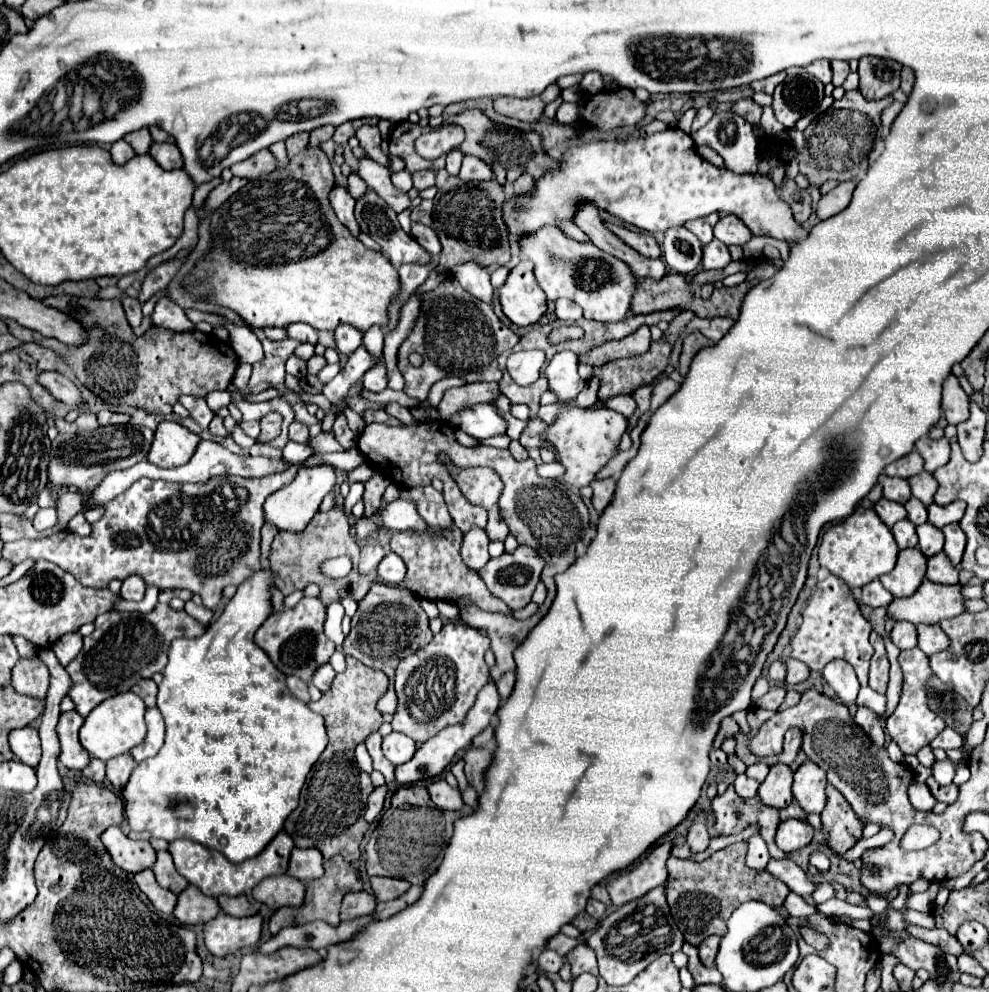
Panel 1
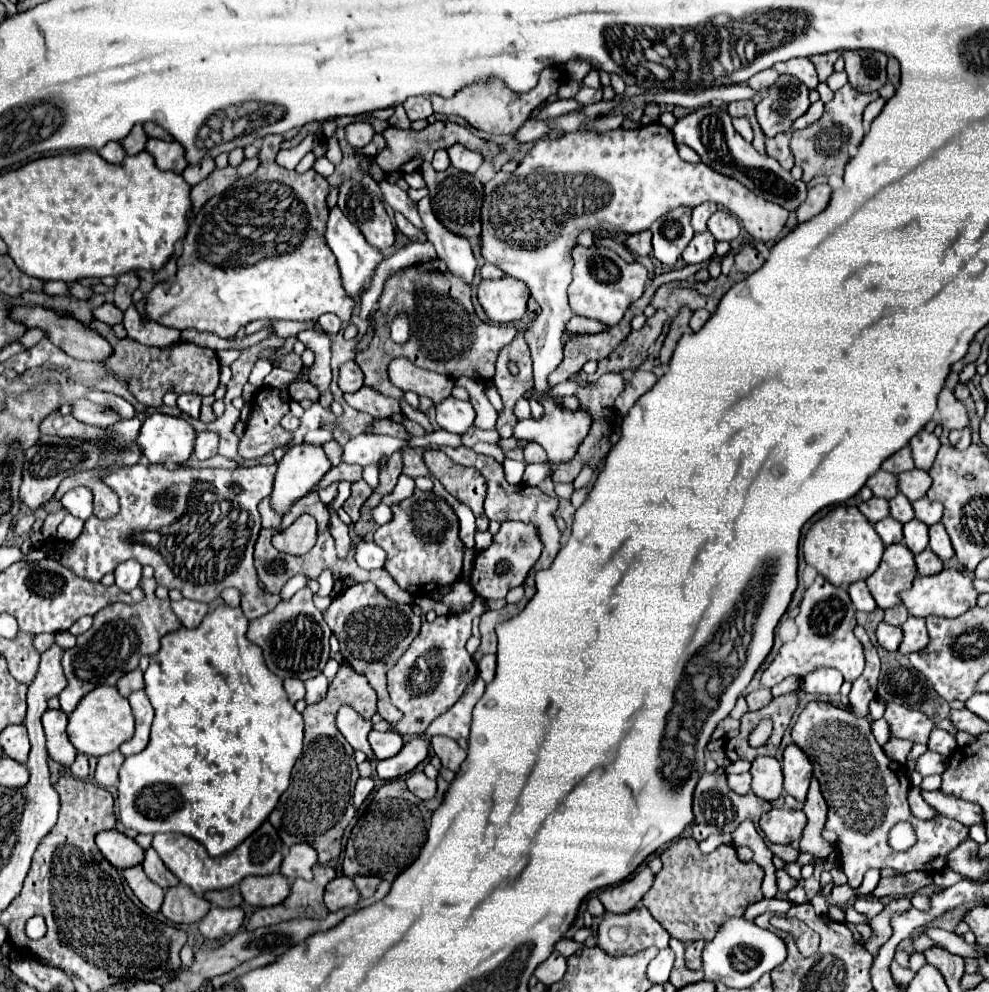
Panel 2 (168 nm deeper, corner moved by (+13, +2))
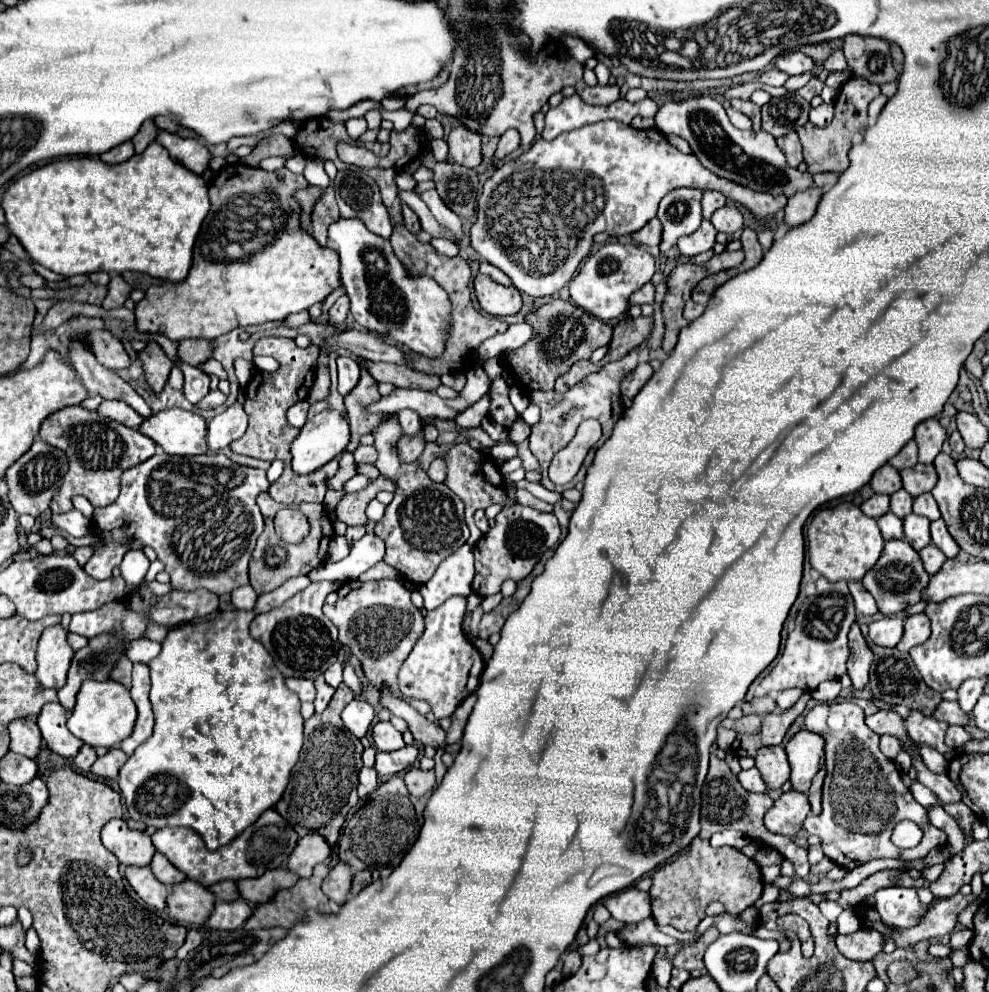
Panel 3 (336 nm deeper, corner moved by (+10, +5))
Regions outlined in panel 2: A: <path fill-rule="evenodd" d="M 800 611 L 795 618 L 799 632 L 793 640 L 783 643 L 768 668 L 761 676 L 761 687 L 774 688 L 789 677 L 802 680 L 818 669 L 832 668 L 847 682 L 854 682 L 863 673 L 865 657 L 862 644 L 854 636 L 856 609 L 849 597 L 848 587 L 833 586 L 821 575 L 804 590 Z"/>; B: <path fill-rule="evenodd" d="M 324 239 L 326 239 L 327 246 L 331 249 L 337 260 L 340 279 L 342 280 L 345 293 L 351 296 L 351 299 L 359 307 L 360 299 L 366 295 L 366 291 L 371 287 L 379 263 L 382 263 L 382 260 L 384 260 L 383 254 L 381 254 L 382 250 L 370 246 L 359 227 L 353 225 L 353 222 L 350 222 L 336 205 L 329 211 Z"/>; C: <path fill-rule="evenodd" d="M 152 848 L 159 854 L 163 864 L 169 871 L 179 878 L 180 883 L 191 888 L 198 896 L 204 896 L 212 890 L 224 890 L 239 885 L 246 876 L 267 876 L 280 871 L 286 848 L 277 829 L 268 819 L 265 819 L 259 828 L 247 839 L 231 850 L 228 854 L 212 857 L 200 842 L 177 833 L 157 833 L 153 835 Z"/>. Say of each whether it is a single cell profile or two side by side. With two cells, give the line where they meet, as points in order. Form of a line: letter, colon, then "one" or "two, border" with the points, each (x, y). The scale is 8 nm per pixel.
A: one
B: one
C: one

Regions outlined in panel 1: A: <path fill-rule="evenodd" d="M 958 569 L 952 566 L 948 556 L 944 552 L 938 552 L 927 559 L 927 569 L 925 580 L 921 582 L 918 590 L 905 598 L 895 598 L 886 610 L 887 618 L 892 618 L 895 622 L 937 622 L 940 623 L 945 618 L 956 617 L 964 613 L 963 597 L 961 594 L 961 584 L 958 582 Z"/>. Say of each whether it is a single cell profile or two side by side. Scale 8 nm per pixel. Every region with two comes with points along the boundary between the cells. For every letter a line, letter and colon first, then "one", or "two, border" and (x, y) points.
A: two, border (925, 579), (944, 584), (959, 583)

